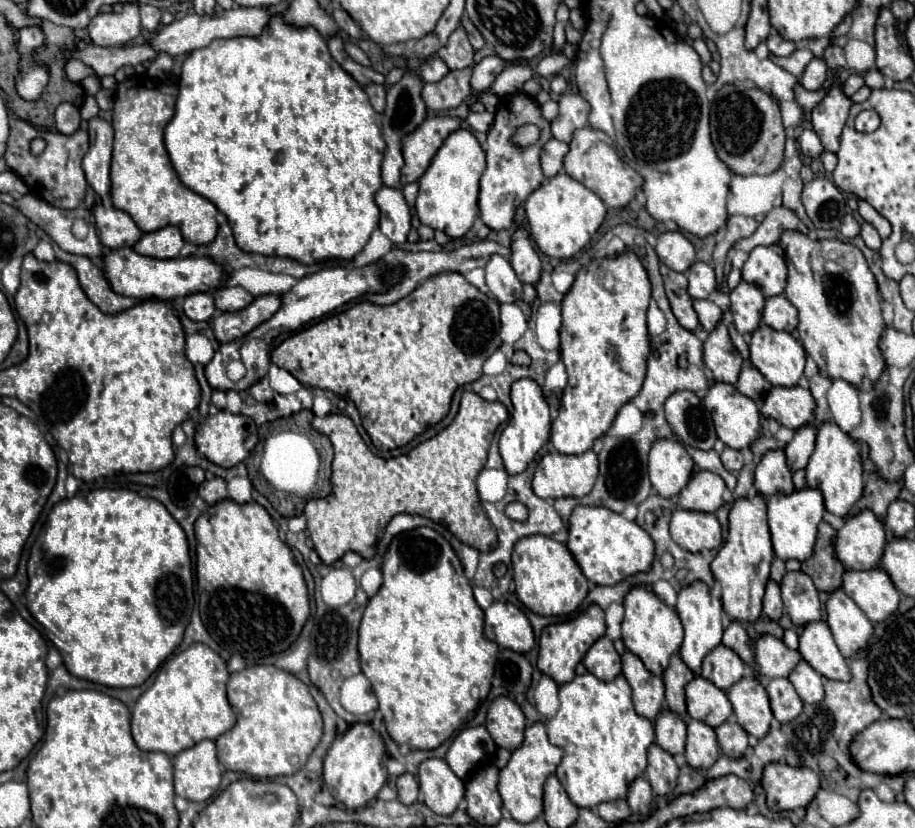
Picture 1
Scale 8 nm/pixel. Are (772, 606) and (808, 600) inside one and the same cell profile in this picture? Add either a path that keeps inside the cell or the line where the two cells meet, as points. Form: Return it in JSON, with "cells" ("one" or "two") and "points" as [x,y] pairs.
{"cells":"two","points":[[780,584],[784,611]]}

